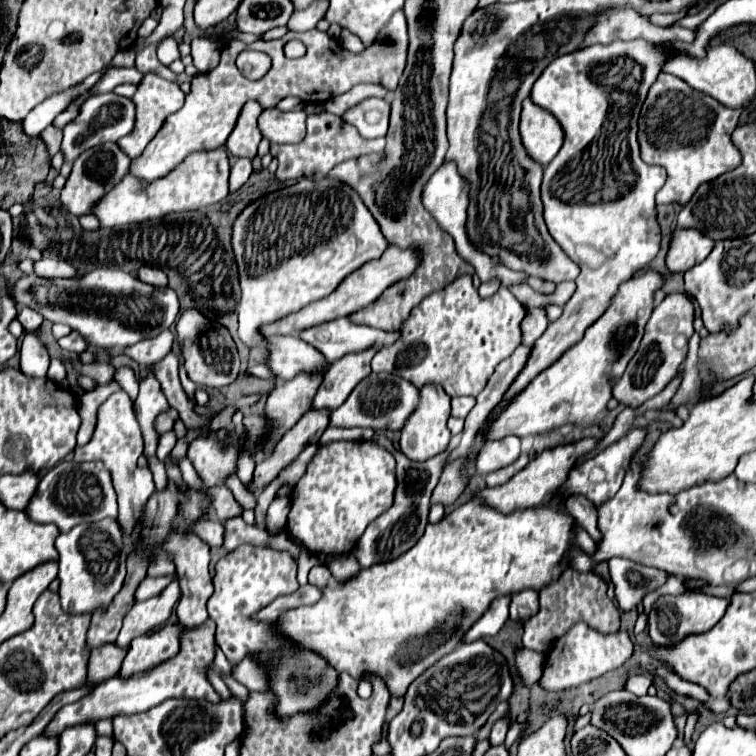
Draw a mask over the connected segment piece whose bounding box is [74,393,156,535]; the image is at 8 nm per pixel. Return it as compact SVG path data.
M114 393L100 405L98 423L96 423L92 439L86 445L74 449L74 461L82 463L82 461L96 461L98 459L110 471L112 481L114 481L114 489L118 493L118 521L120 521L126 535L134 533L134 529L138 527L138 523L144 515L144 507L146 507L148 497L156 491L150 471L142 471L136 463L142 449L144 449L144 441L142 441L140 423L134 415L132 401L126 393Z

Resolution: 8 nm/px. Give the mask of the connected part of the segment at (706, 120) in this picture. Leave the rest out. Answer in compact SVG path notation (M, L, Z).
M658 75L658 81L654 87L650 87L638 119L638 143L642 159L668 171L668 181L656 195L658 205L674 201L684 205L700 183L716 179L718 175L738 167L740 151L730 141L730 135L736 129L742 109L746 107L724 107L716 99L710 99L708 95L692 89L676 75Z

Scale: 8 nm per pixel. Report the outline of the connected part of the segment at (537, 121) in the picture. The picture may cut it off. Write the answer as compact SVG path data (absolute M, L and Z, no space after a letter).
M530 99L522 103L520 135L526 153L542 167L556 157L564 143L564 129L558 119L546 109L534 105Z

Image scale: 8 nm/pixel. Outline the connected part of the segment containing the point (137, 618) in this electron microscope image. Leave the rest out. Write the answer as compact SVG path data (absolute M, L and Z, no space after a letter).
M174 581L160 595L148 601L136 603L124 619L124 627L118 635L116 645L124 649L130 645L132 639L148 635L150 631L156 631L158 627L162 627L168 621L178 597L180 597L180 587L178 587L178 581Z

